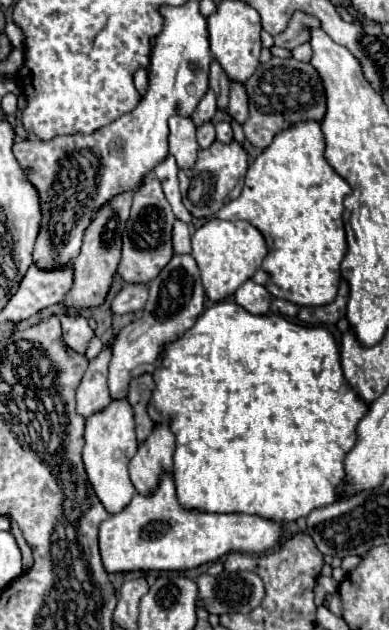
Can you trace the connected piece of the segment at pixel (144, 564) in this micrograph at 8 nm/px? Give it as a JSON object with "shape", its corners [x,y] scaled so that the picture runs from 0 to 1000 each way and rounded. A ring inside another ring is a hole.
{"shape":[[[419,751],[404,773],[383,786],[357,786],[337,792],[337,798],[296,814],[280,817],[254,837],[254,868],[260,868],[260,884],[265,897],[280,910],[290,906],[476,906],[512,900],[522,894],[542,894],[594,875],[620,875],[620,878],[681,878],[702,871],[728,849],[728,833],[666,817],[620,817],[620,814],[522,814],[506,808],[470,808],[455,795],[450,786],[450,763],[440,751]]]}

